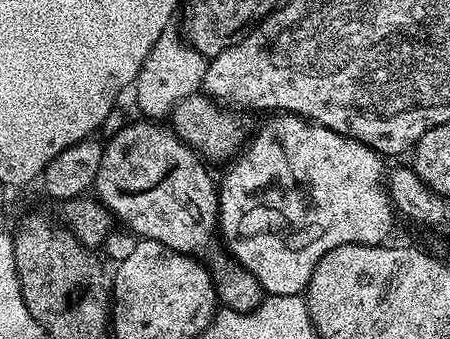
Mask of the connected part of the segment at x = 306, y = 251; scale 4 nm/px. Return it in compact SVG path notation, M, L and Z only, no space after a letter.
M297 114L267 116L270 117L259 128L258 137L241 149L222 180L220 176L220 236L230 243L229 255L257 278L263 293L302 296L310 284L312 270L316 270L320 258L324 258L328 250L345 244L387 243L394 228L396 209L384 183L383 157L369 144L328 130Z

